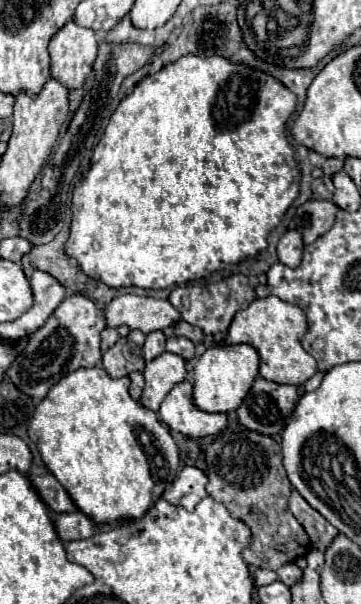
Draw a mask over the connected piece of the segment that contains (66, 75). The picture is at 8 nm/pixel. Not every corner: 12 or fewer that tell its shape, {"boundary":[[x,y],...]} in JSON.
{"boundary":[[70,20],[52,36],[52,76],[80,88],[96,32]]}

